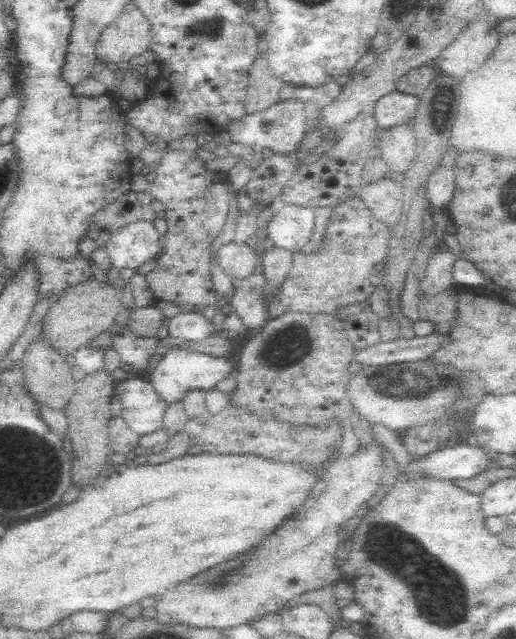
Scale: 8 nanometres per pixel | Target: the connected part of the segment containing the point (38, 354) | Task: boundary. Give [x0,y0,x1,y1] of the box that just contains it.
[23,339,72,411]

